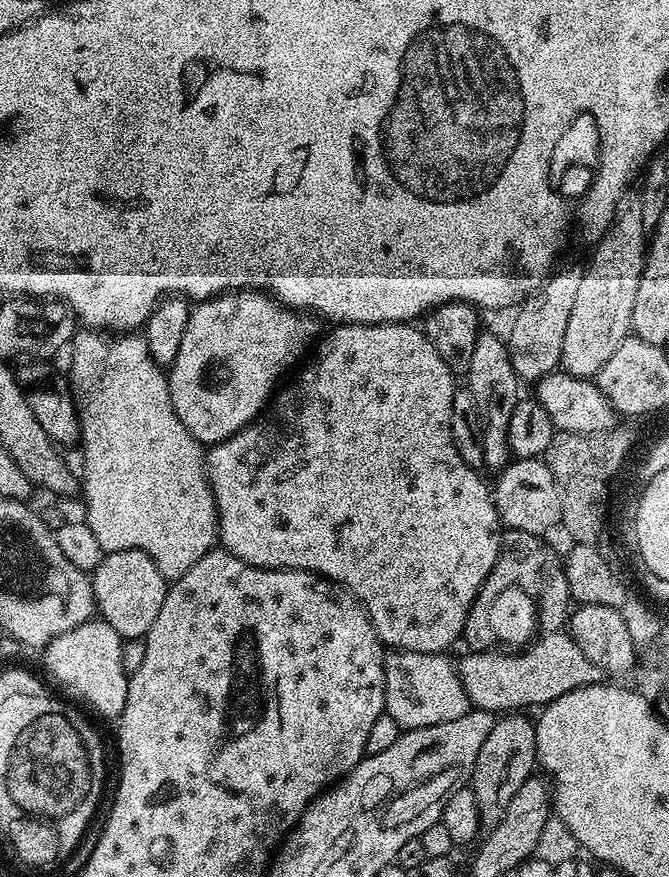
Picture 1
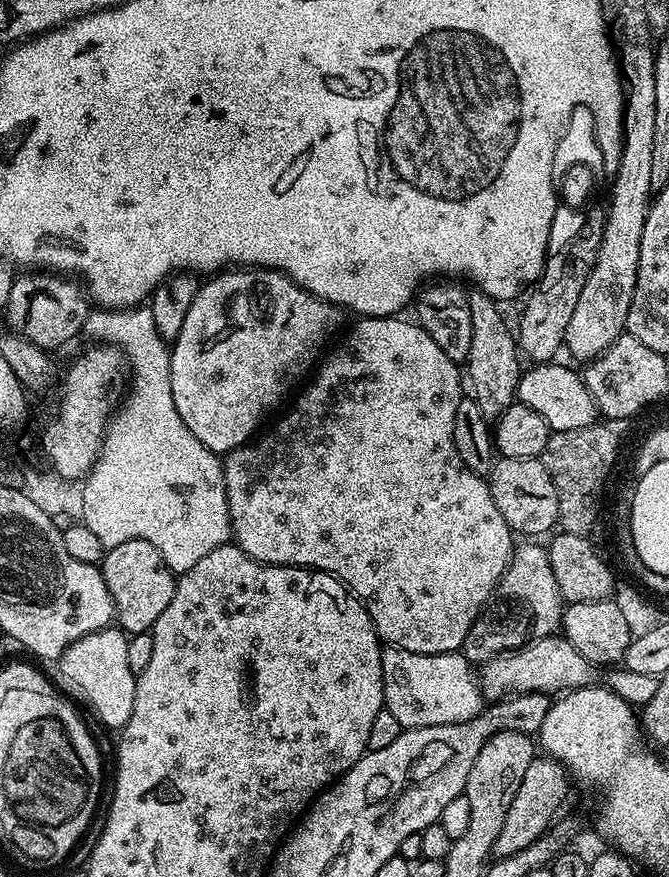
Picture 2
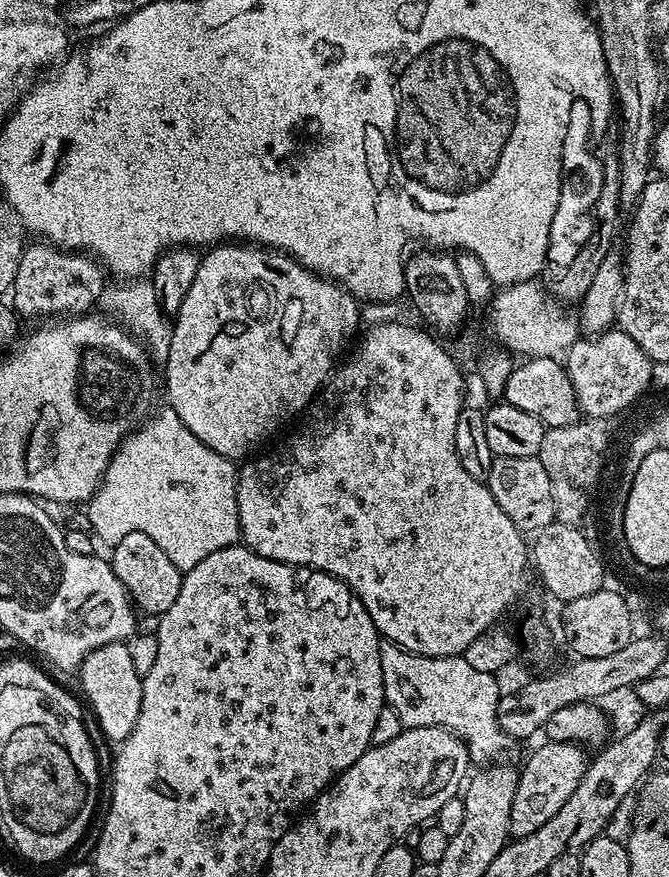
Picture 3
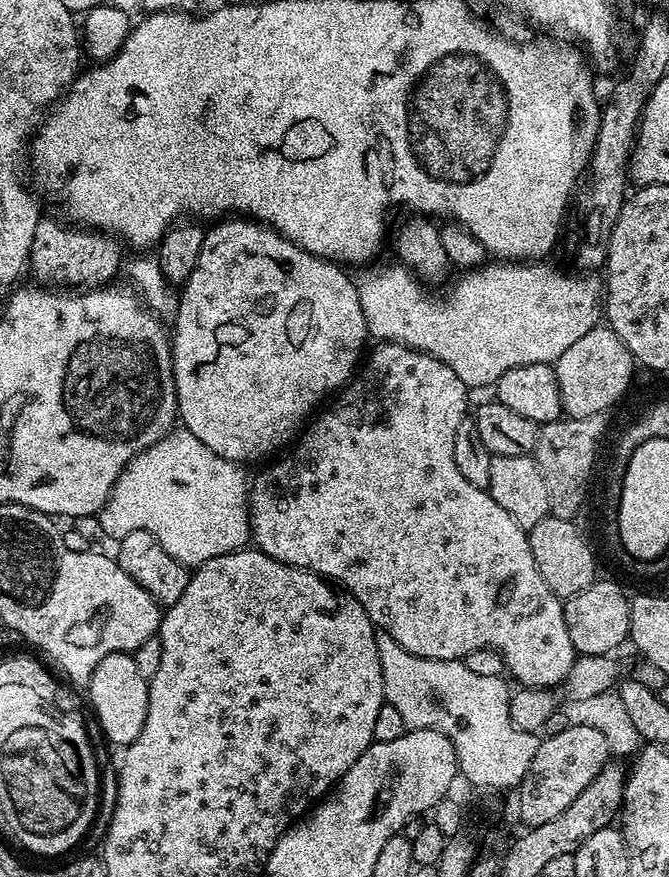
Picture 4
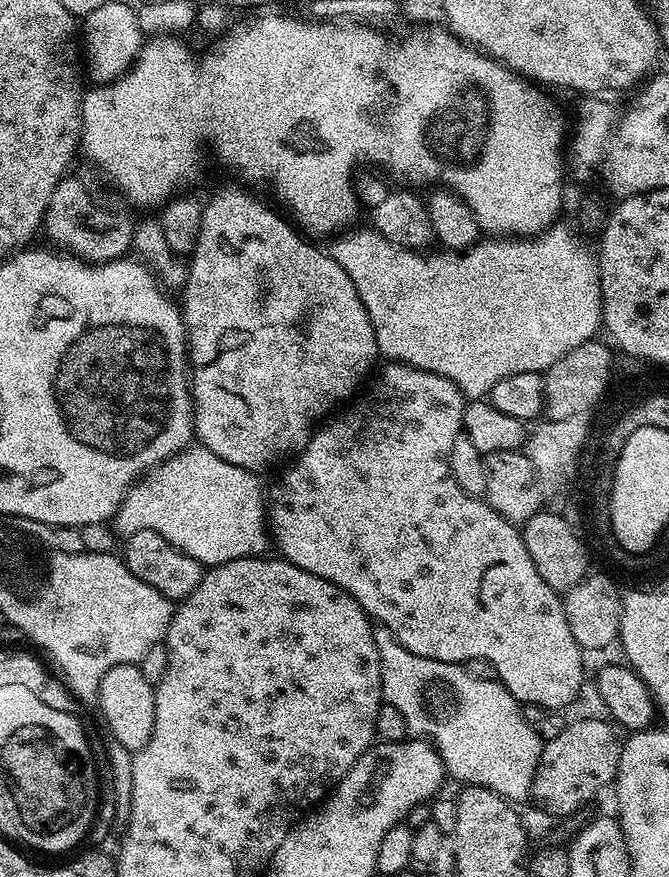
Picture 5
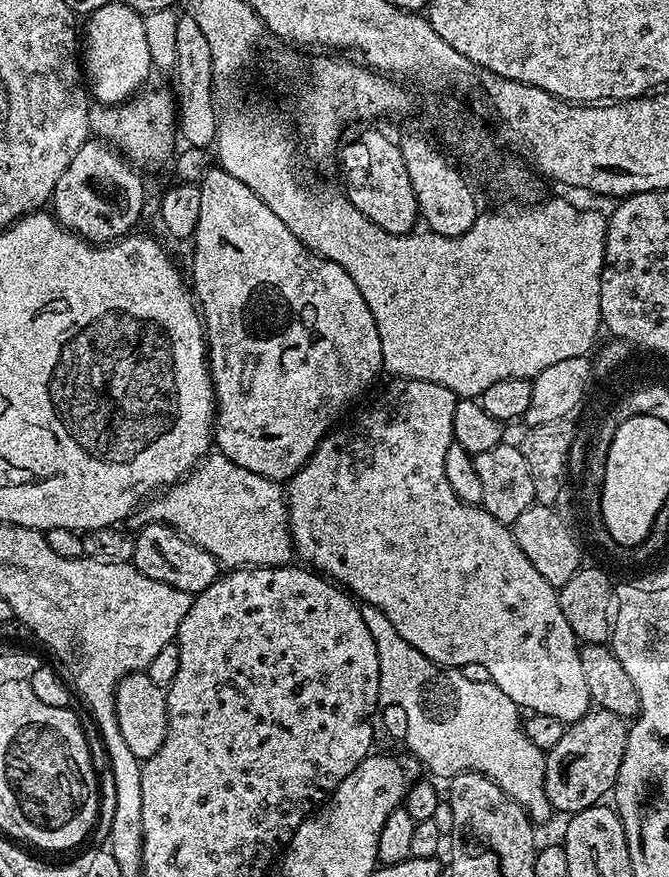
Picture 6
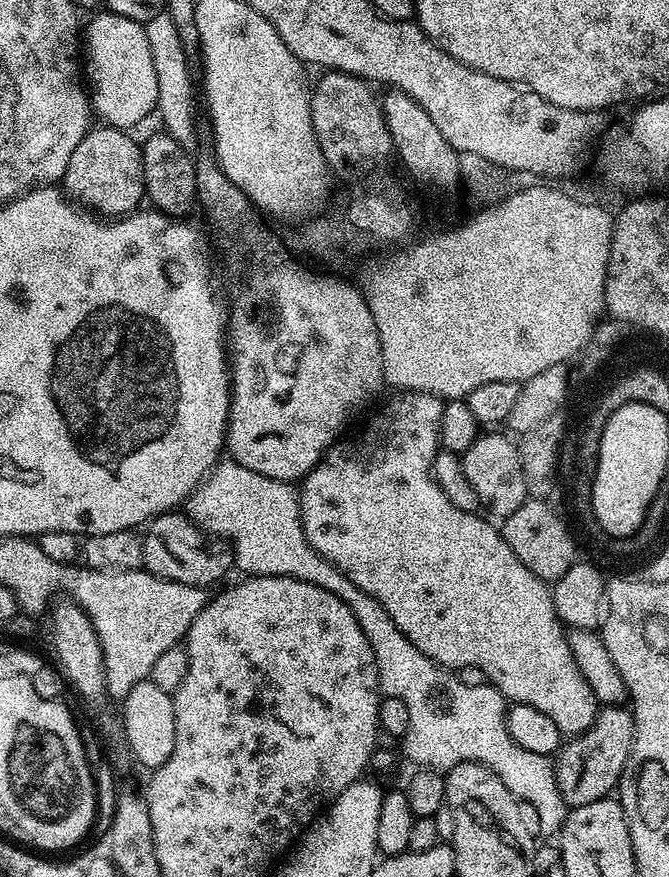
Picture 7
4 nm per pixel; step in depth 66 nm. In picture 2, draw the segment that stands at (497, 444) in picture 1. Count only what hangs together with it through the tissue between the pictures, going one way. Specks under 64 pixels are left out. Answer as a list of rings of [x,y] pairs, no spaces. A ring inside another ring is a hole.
[[[481,288],[468,292],[470,322],[474,322],[474,338],[470,338],[470,354],[466,361],[466,380],[472,383],[471,399],[478,402],[478,410],[489,422],[494,422],[511,404],[517,403],[516,387],[522,371],[522,353],[517,337],[508,329],[504,316],[499,312],[497,301]]]

